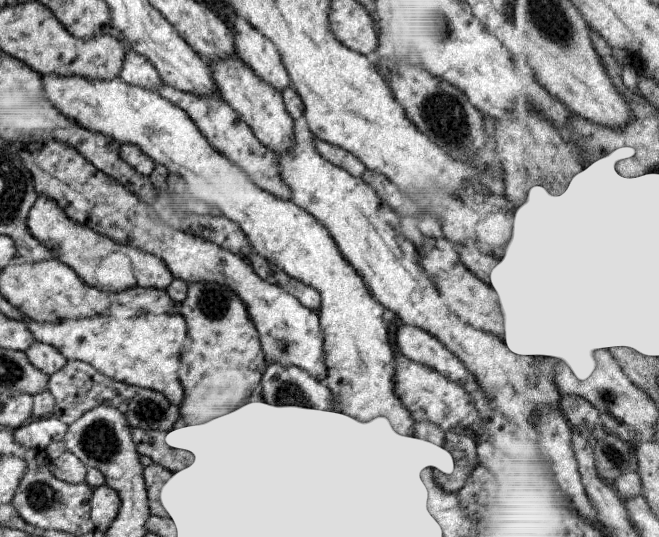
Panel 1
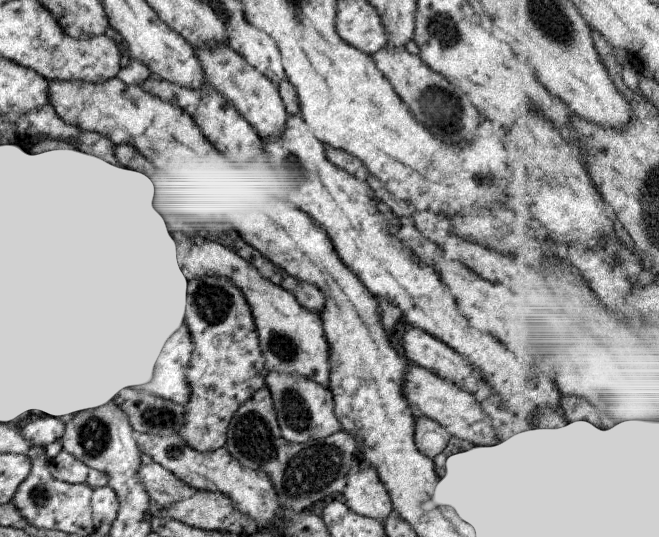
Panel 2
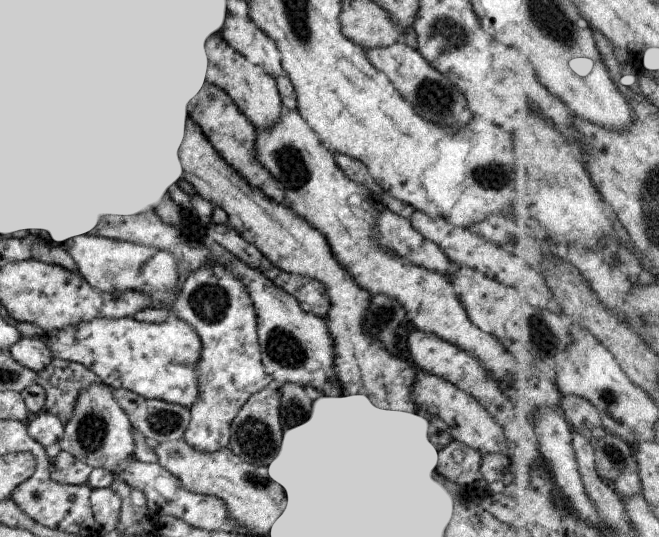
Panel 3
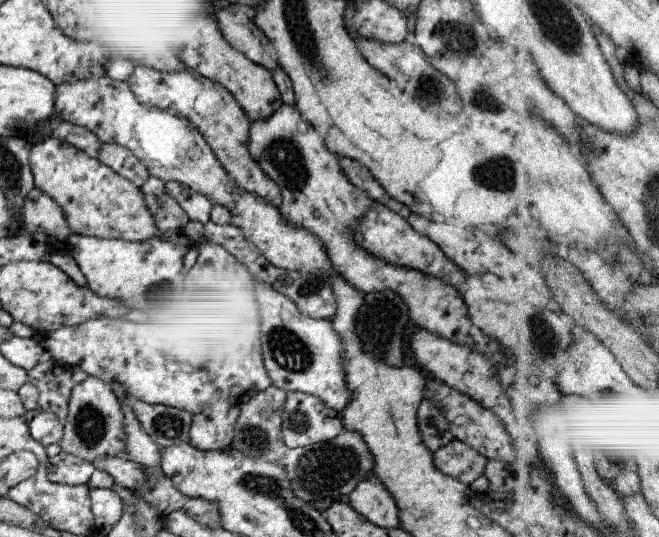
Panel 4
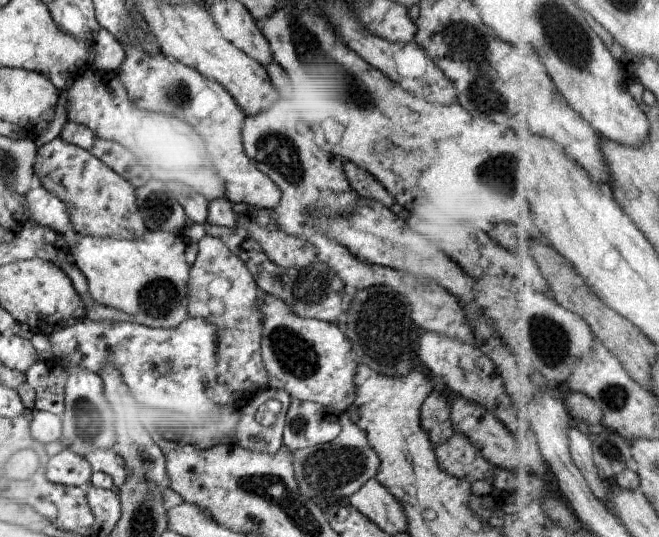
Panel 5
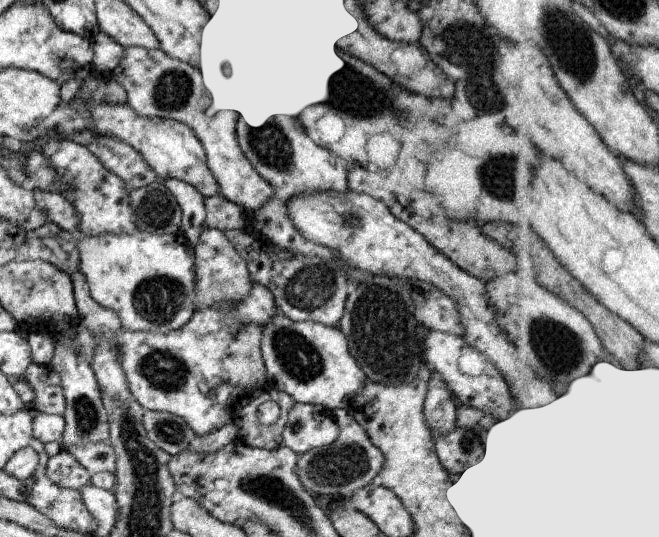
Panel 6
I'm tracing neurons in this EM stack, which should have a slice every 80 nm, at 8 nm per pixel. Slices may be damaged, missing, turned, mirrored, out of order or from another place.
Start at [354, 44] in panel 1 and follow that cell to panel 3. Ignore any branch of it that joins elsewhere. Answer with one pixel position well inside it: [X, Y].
[361, 20]

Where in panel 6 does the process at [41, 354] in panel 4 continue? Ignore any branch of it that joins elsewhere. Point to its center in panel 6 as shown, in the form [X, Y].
[12, 354]

